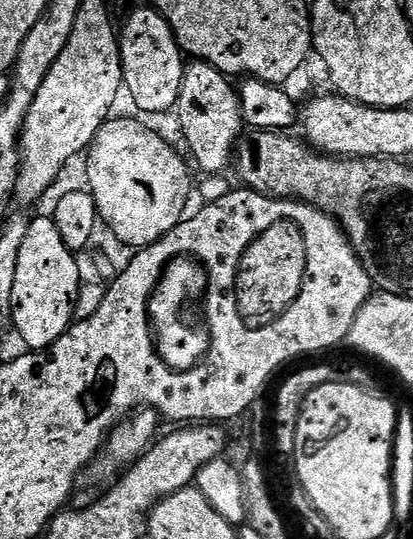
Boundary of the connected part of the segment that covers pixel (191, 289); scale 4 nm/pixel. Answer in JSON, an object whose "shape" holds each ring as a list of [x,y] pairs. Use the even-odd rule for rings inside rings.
{"shape":[[[189,256],[176,258],[163,271],[162,278],[154,289],[149,303],[151,327],[155,333],[155,346],[159,356],[172,370],[188,371],[205,358],[210,350],[210,334],[184,318],[186,306],[205,293],[209,274],[197,259]]]}

